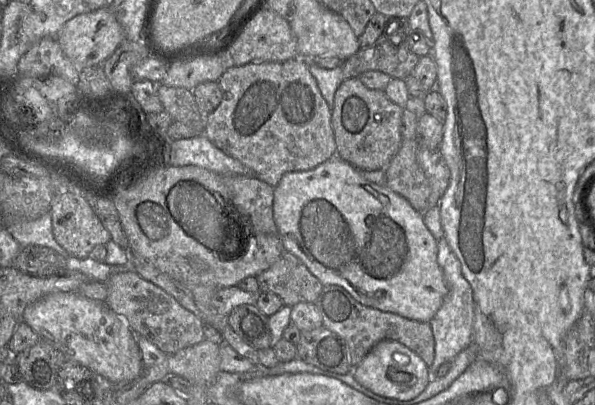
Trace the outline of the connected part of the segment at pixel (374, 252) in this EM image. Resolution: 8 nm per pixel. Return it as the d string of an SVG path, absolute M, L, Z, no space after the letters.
M331 156L326 162L312 170L285 173L278 185L274 187L273 215L284 251L298 257L324 286L340 286L365 306L395 313L419 322L430 322L442 306L448 293L448 287L437 260L437 240L426 227L423 216L404 197L393 192L387 186L368 181L361 175L360 170L339 156Z

